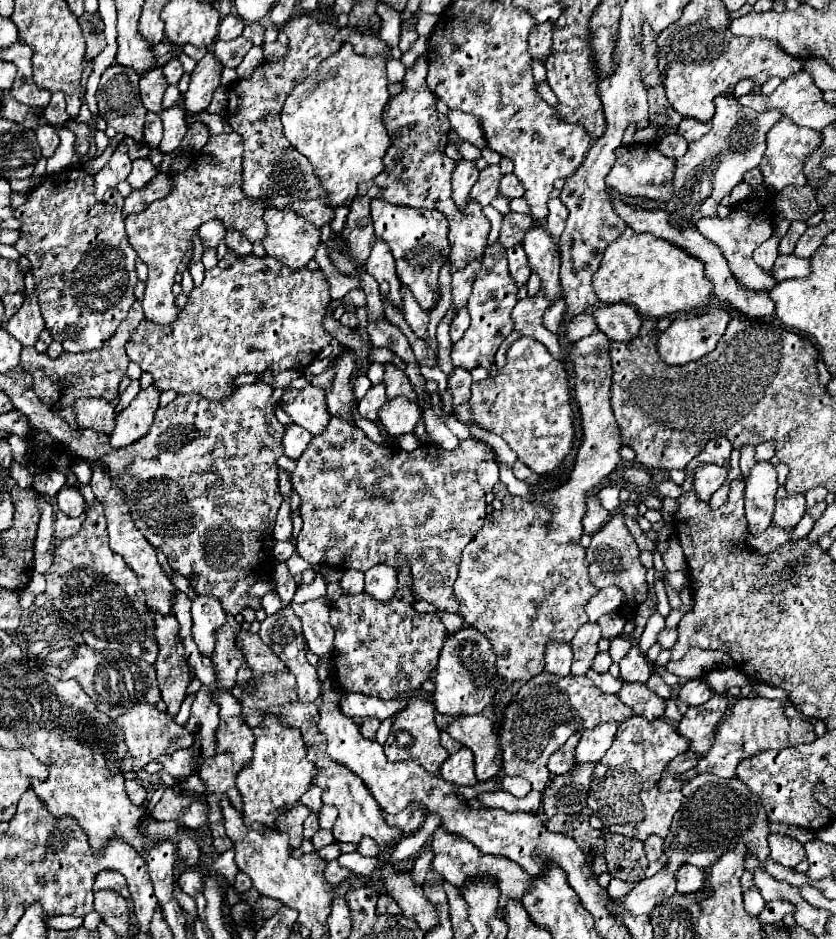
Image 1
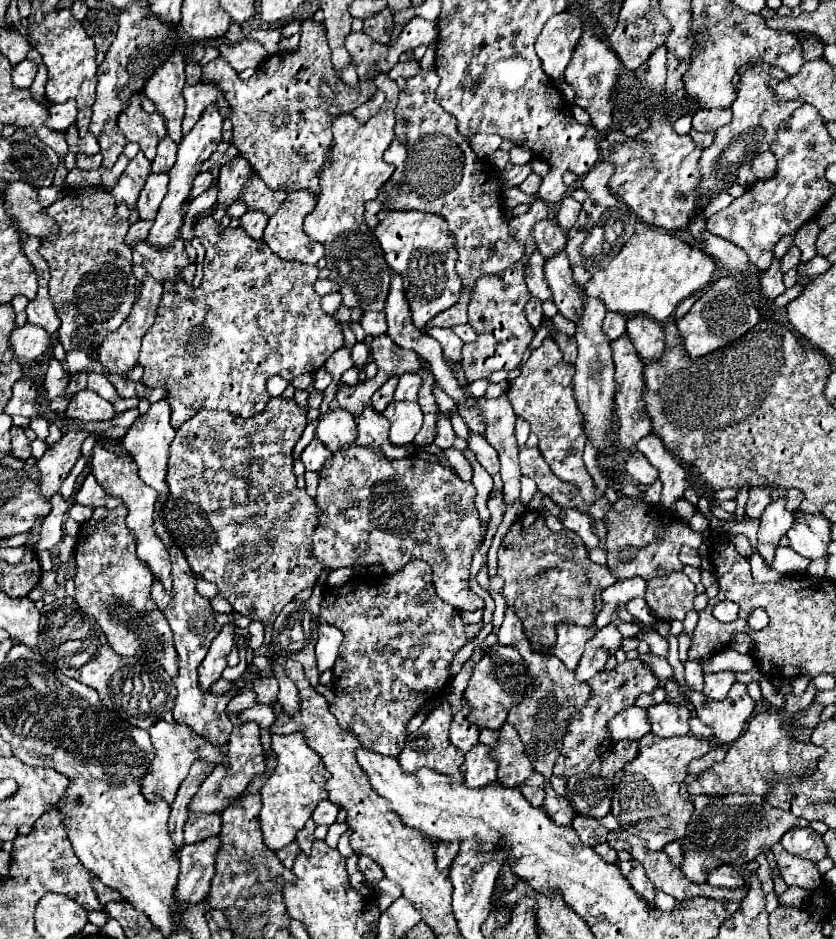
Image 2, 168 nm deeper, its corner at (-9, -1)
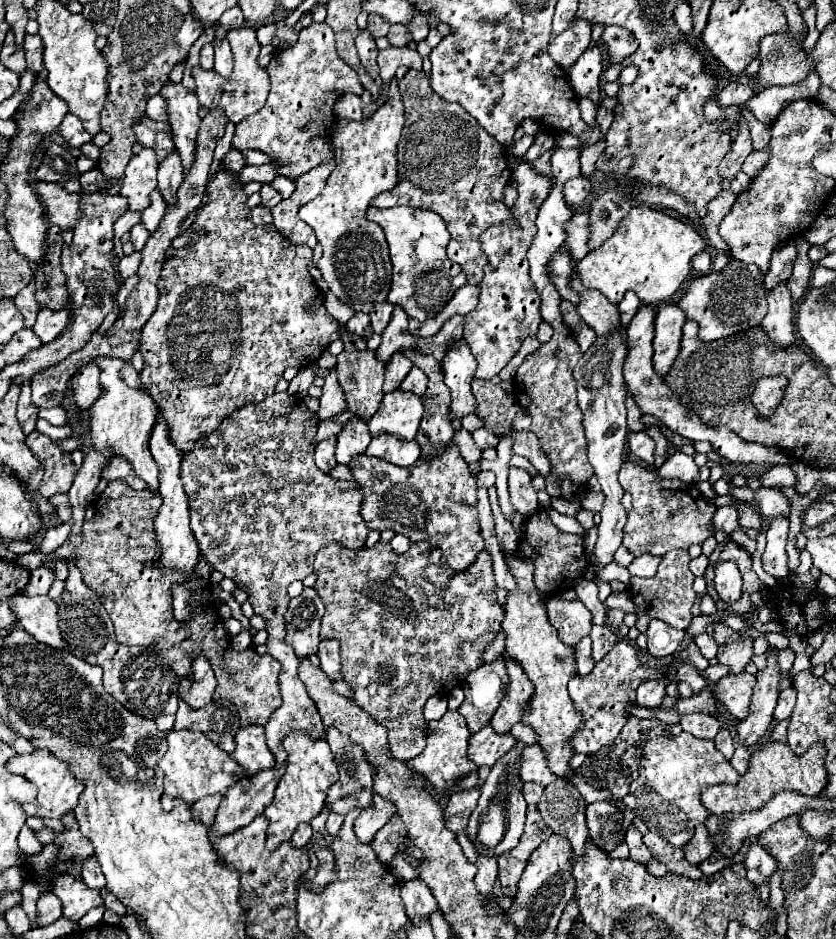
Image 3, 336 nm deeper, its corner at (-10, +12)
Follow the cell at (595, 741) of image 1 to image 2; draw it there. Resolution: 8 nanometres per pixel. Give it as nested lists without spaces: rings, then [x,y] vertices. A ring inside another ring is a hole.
[[[628,707],[620,715],[616,715],[608,727],[612,733],[612,741],[640,739],[642,735],[650,733],[650,723],[646,719],[644,707]]]

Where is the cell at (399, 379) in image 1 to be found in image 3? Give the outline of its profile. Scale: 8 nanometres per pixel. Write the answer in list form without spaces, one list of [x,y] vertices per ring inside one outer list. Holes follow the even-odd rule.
[[[411,368],[411,372],[405,376],[405,380],[401,382],[401,390],[409,390],[409,392],[413,392],[413,394],[417,394],[417,396],[423,396],[425,394],[425,386],[427,386],[427,376],[423,374],[423,370],[419,370],[419,368]]]

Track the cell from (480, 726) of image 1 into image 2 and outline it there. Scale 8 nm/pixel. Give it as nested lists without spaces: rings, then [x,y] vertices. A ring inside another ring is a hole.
[[[510,723],[500,729],[498,747],[492,747],[492,753],[498,757],[498,783],[504,787],[520,787],[532,773],[530,759],[524,753],[524,743]]]

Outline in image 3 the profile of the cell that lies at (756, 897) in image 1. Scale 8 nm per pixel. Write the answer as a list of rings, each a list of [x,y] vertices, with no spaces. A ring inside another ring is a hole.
[[[753,842],[749,846],[743,858],[743,866],[747,870],[747,878],[755,884],[761,884],[763,876],[771,876],[775,872],[775,860],[759,842]]]

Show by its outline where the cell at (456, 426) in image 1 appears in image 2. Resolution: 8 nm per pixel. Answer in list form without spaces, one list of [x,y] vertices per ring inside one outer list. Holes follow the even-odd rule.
[[[564,509],[562,523],[564,523],[564,527],[574,531],[587,548],[591,549],[599,546],[599,537],[594,535],[594,531],[590,527],[590,515],[584,515],[576,509]]]

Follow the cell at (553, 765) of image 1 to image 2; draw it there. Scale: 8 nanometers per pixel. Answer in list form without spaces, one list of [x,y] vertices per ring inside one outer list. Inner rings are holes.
[[[626,659],[624,663],[618,663],[612,671],[600,671],[588,683],[592,687],[592,699],[588,699],[588,703],[582,711],[576,711],[568,719],[566,731],[562,735],[562,749],[560,749],[560,755],[554,765],[554,775],[566,777],[566,779],[576,773],[586,771],[590,767],[590,763],[612,745],[608,721],[614,719],[614,715],[618,715],[626,707],[634,705],[638,695],[654,693],[654,689],[660,685],[660,681],[654,677],[650,667],[646,663],[642,663],[640,659],[634,659],[634,661]]]

